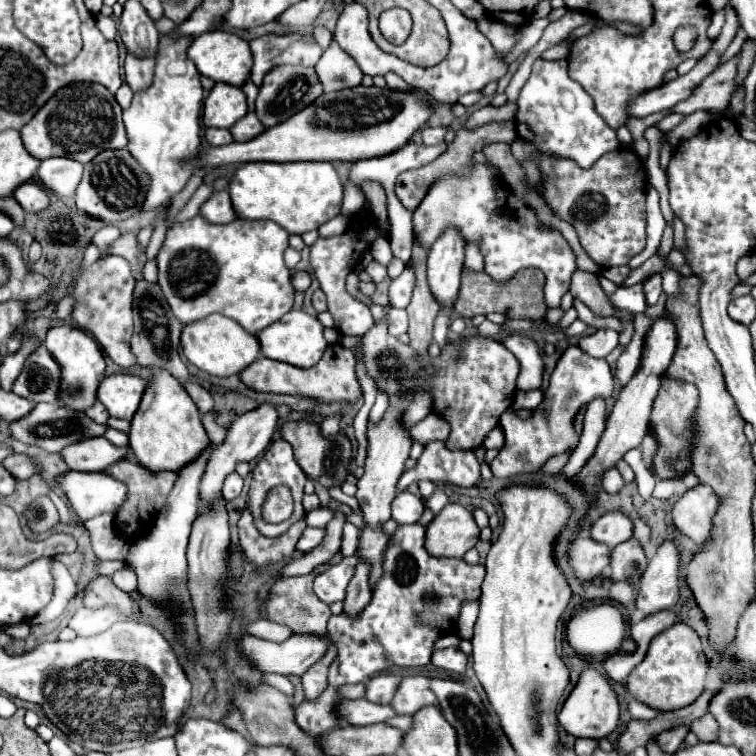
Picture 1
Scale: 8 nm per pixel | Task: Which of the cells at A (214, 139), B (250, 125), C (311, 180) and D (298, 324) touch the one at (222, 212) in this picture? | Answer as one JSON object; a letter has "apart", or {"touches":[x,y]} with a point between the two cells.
{"A":"apart","B":"apart","C":{"touches":[231,204]},"D":"apart"}

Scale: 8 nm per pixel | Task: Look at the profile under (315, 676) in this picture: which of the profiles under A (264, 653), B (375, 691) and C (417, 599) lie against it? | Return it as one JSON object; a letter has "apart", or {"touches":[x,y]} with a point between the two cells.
{"A":{"touches":[316,662]},"B":"apart","C":{"touches":[327,675]}}

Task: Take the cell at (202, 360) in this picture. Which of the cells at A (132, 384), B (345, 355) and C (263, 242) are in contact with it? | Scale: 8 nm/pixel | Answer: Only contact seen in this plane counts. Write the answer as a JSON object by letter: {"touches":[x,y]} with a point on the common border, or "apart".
{"A":"apart","B":{"touches":[250,364]},"C":{"touches":[227,317]}}

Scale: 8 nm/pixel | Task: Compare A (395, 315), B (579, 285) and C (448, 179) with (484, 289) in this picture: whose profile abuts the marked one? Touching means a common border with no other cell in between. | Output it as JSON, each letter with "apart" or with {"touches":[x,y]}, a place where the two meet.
{"A":"apart","B":"apart","C":{"touches":[516,273]}}

